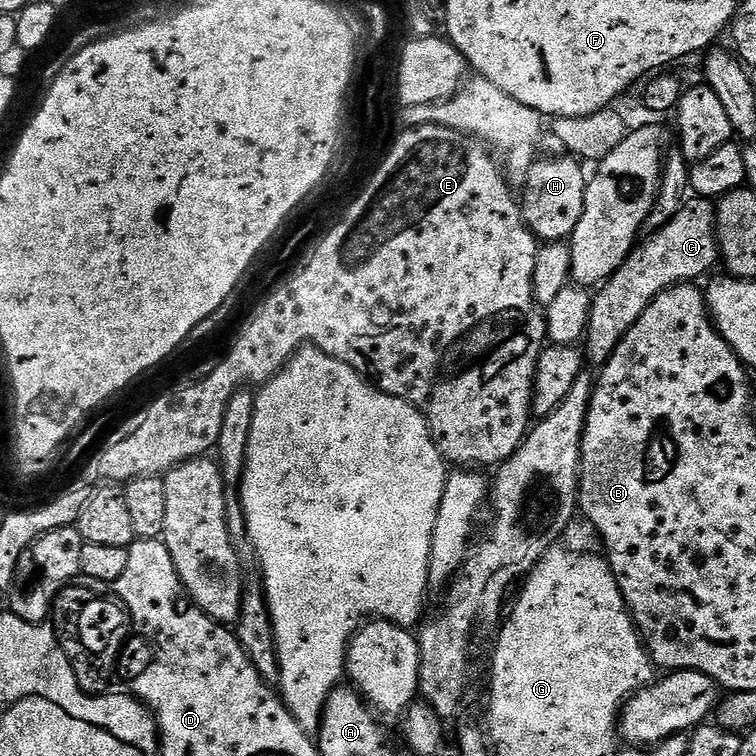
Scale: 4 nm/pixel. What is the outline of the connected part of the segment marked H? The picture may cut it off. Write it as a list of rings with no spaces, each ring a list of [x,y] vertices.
[[[571,154],[559,155],[549,160],[537,159],[522,189],[520,211],[524,213],[526,226],[540,242],[567,241],[578,226],[578,218],[582,218],[582,206],[586,202],[589,177],[586,172],[584,176],[585,165]]]

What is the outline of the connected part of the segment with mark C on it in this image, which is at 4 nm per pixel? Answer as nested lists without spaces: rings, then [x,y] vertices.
[[[693,195],[685,199],[682,210],[678,210],[678,214],[674,214],[674,218],[666,222],[666,226],[657,228],[648,234],[648,237],[646,236],[633,248],[628,255],[628,261],[610,279],[599,285],[598,291],[593,295],[586,337],[586,345],[588,344],[586,360],[589,365],[603,366],[609,360],[618,342],[622,342],[622,338],[632,329],[634,322],[642,318],[646,306],[650,306],[650,302],[659,292],[663,292],[665,288],[672,288],[676,284],[699,281],[699,276],[706,275],[715,264],[717,267],[720,260],[720,247],[716,241],[716,209],[713,201],[707,200],[704,196]]]

